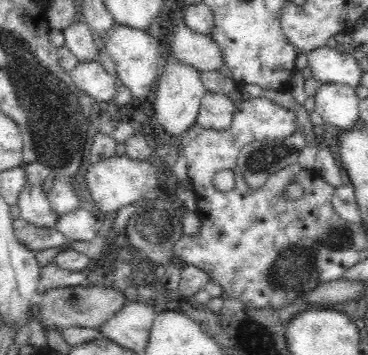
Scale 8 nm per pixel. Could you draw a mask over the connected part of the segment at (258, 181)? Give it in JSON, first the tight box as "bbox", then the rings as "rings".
{"bbox":[238,130,306,191],"rings":[[[296,130],[288,139],[266,139],[246,144],[239,153],[238,169],[250,191],[263,187],[269,175],[300,160],[306,138]]]}

